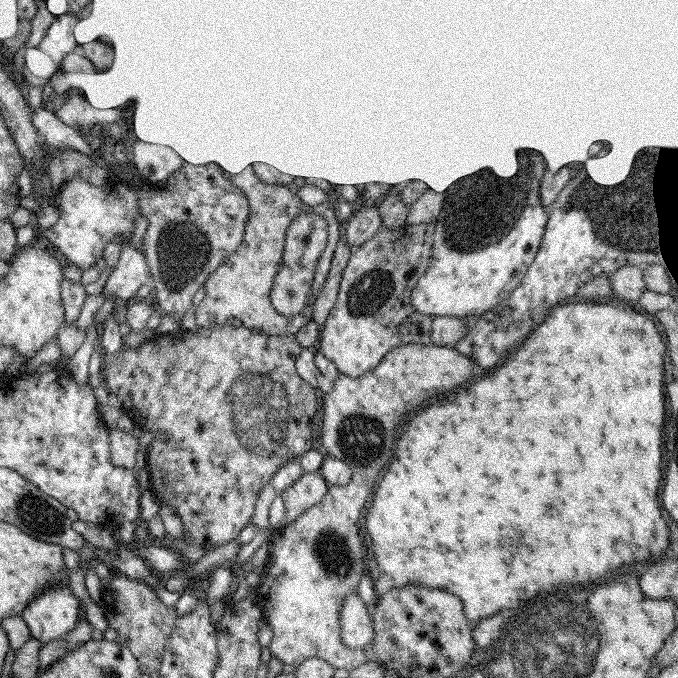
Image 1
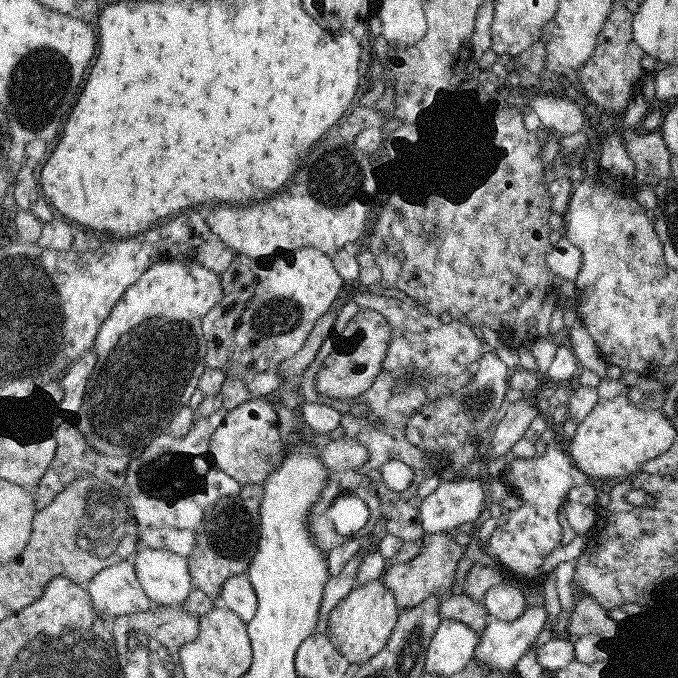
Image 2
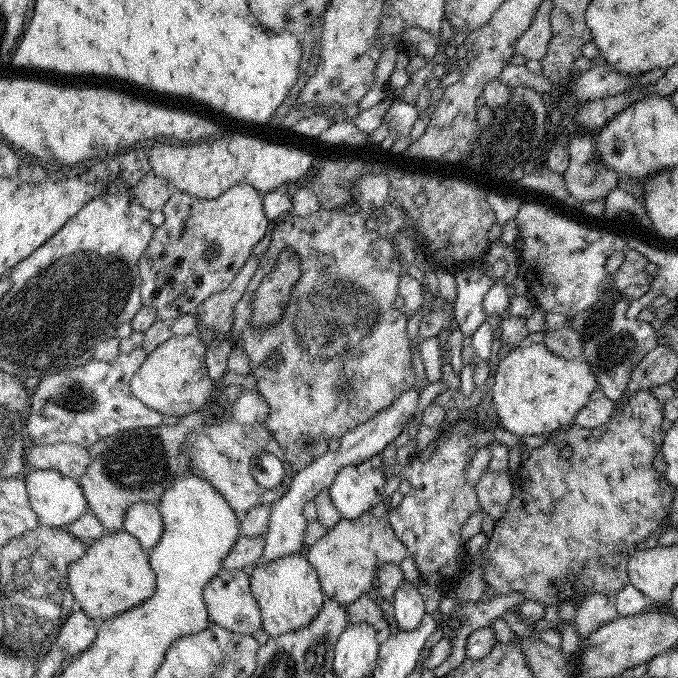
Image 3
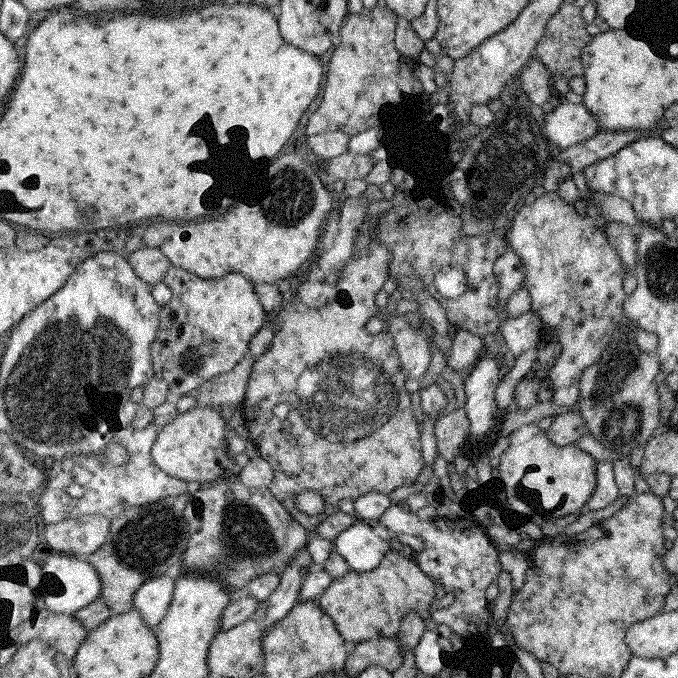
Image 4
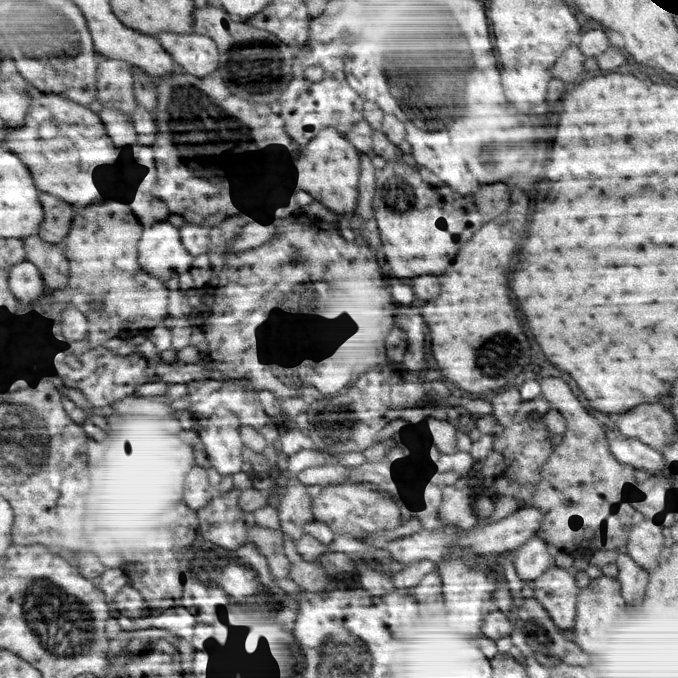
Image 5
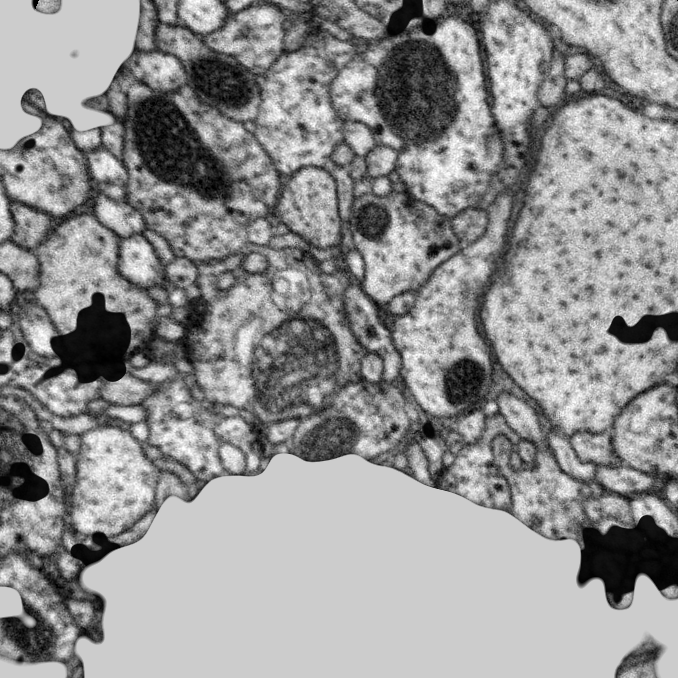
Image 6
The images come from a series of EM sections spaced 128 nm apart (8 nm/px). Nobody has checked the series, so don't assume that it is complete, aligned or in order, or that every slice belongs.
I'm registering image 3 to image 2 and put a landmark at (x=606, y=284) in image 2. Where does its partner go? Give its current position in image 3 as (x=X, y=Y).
(x=552, y=230)

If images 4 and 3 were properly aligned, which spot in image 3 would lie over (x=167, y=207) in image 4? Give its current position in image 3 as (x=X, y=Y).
(x=168, y=135)

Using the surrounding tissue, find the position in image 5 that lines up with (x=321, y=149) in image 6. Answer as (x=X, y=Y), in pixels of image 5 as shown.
(x=342, y=117)

